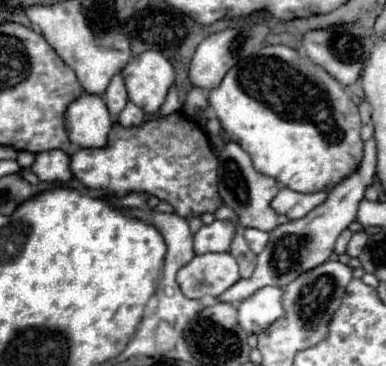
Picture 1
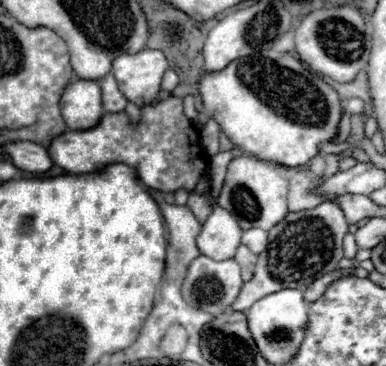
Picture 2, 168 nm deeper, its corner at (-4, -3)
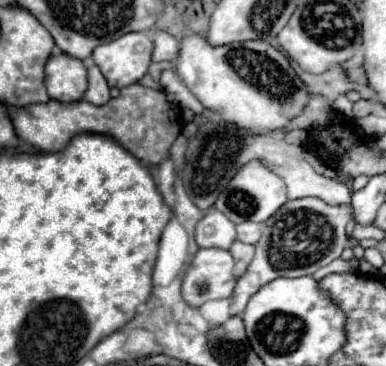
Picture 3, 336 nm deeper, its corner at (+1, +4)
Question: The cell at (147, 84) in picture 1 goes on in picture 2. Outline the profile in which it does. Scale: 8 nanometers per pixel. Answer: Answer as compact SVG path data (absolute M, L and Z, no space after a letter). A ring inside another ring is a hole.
M140 50L138 54L122 54L114 60L112 74L122 94L136 106L154 104L160 94L164 72L170 68L160 50Z

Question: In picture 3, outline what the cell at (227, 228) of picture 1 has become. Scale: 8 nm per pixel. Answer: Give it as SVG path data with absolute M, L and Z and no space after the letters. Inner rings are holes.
M211 209L195 227L195 241L199 247L229 249L235 241L235 223L227 221L223 213Z

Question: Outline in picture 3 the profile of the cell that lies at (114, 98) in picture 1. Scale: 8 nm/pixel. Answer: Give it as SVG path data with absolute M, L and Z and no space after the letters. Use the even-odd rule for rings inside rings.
M93 63L87 65L87 81L89 81L89 85L87 85L87 91L85 91L83 99L93 103L93 105L105 105L111 99L109 85L107 85L105 77L101 75L99 67L93 65Z

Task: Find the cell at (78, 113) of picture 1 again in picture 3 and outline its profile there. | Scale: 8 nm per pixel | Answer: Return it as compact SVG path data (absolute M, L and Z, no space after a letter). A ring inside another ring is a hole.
M59 53L59 55L51 55L47 65L45 65L45 87L51 99L69 103L69 101L79 101L87 89L87 69L83 65L83 61L79 61L77 57L67 57L67 53Z

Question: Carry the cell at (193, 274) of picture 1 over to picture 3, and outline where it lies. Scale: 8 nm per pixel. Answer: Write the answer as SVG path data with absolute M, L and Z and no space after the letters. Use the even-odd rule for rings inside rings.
M199 249L185 273L181 291L187 305L201 307L205 301L231 297L233 287L231 253L225 249Z

